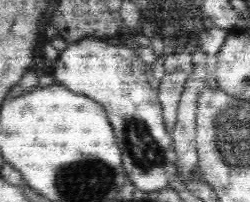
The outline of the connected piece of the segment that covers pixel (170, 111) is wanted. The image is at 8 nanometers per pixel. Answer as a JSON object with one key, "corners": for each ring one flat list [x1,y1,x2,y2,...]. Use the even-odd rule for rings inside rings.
{"corners":[[174,70,174,72,162,77,156,90,164,114,164,125,166,125,166,131,170,134,177,124,179,103,184,93,184,84,186,84,188,78,189,75,181,70]]}

